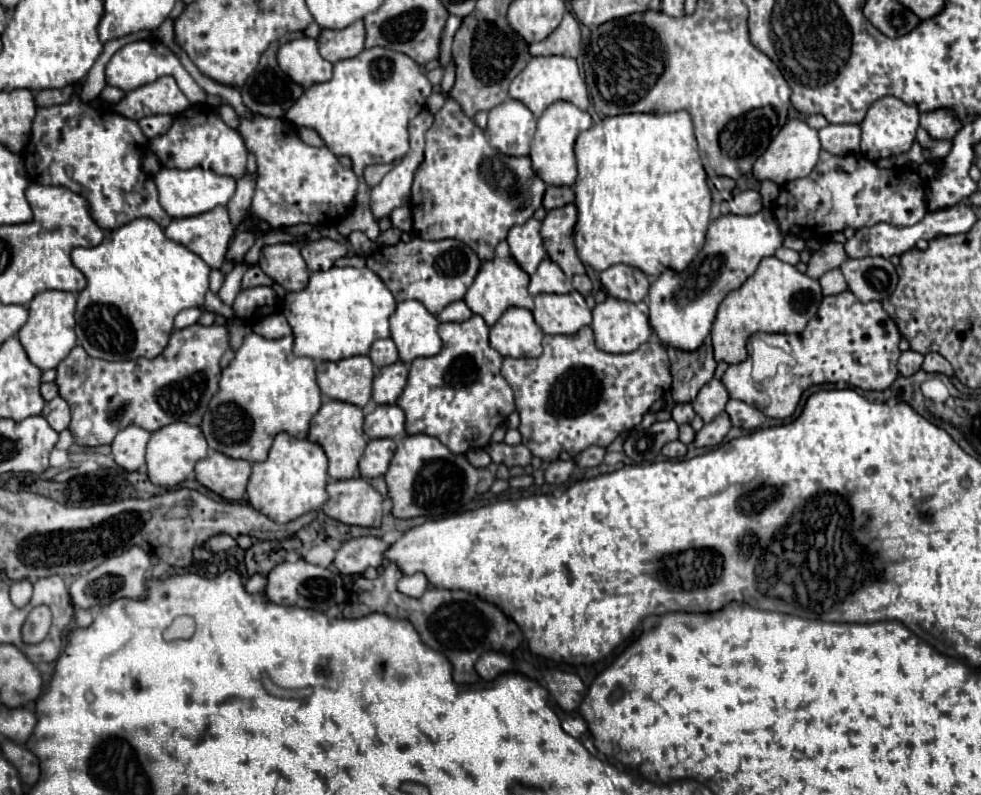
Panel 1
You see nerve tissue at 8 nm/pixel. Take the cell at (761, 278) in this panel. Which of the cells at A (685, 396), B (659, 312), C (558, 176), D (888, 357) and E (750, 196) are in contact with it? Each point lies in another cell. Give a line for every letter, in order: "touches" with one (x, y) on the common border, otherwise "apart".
A: touches (712, 350)
B: touches (733, 290)
C: apart
D: touches (812, 317)
E: apart

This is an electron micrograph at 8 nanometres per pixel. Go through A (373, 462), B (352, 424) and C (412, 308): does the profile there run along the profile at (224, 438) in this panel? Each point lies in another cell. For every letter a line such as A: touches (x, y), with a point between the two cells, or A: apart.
A: apart
B: touches (312, 417)
C: apart

